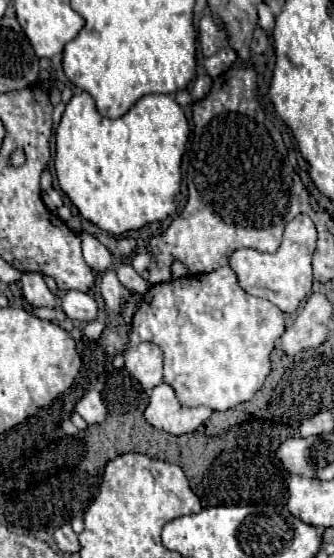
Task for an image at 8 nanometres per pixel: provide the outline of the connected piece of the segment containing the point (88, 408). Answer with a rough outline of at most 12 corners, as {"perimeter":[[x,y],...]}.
{"perimeter":[[89,389],[75,411],[89,423],[103,423],[107,409],[99,391]]}

